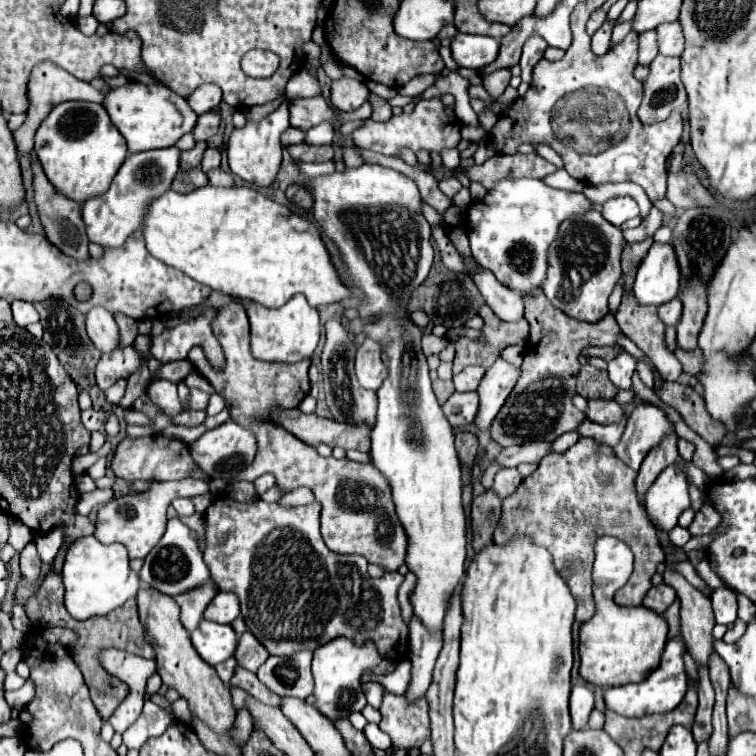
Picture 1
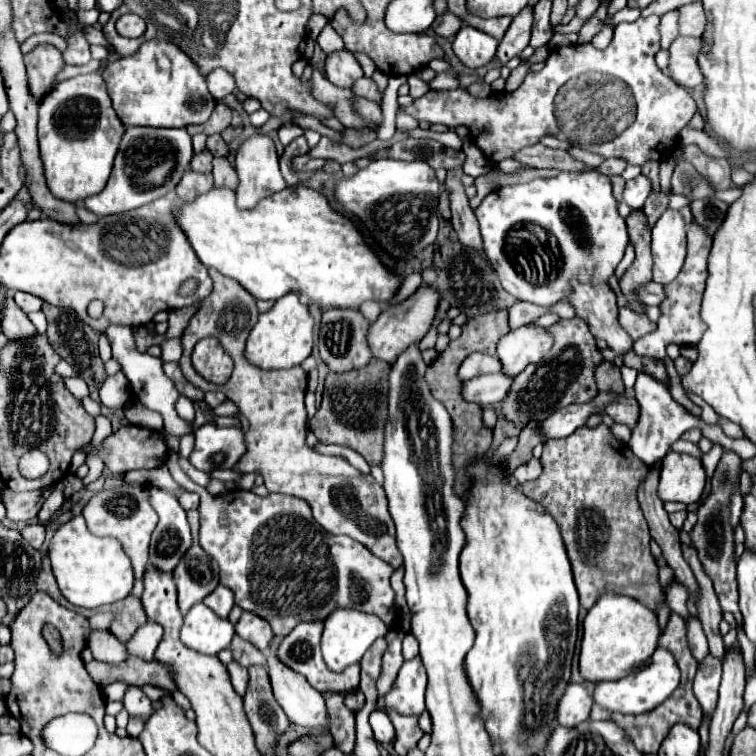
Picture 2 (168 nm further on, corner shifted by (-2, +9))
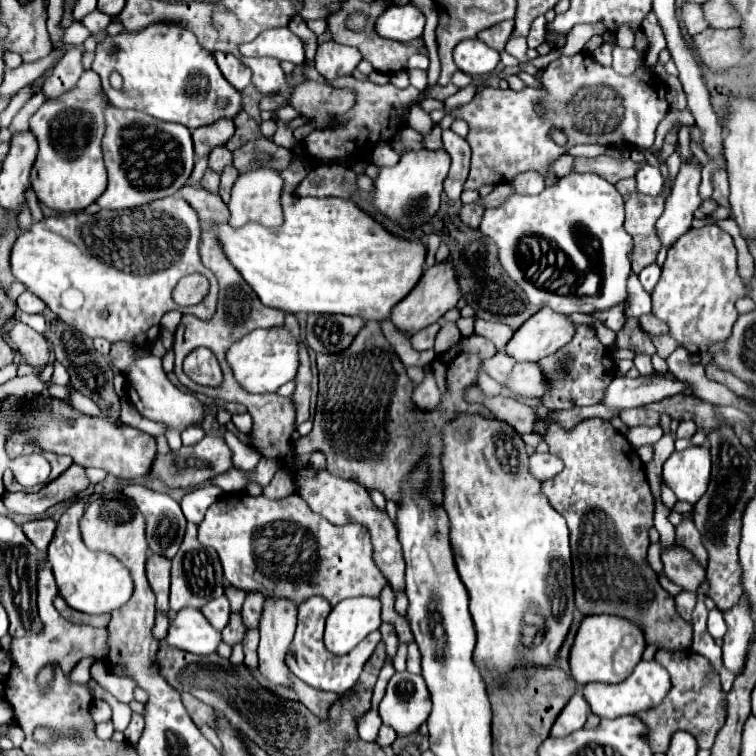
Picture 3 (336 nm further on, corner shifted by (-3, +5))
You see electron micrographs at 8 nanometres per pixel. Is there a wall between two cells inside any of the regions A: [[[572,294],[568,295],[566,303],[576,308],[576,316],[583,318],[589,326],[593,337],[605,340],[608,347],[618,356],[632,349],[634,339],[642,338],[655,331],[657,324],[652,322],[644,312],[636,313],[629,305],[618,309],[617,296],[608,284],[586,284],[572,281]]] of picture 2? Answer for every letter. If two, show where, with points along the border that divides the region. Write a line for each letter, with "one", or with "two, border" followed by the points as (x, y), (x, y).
A: two, border (619, 309), (619, 324), (633, 339)

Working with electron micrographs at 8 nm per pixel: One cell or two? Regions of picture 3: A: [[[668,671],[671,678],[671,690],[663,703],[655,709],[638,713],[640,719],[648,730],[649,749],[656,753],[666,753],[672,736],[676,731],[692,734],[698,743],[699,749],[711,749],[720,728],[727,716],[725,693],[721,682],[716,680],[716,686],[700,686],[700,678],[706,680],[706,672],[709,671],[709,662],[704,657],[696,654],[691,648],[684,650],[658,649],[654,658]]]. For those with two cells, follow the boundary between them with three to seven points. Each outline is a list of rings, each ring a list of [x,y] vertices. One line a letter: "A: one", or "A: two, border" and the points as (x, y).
A: one

